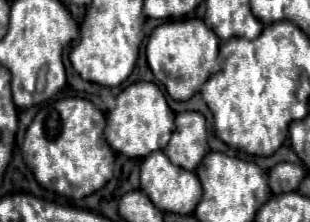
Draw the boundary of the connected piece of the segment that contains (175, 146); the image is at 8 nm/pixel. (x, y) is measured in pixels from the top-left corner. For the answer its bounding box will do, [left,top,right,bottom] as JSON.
[164,112,208,172]

